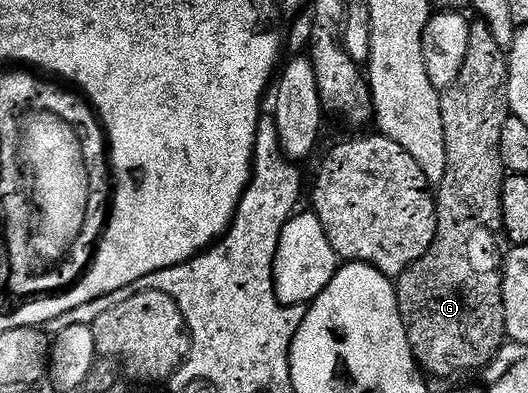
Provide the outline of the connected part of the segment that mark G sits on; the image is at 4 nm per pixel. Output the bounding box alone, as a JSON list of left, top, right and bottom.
[394,22,509,377]

